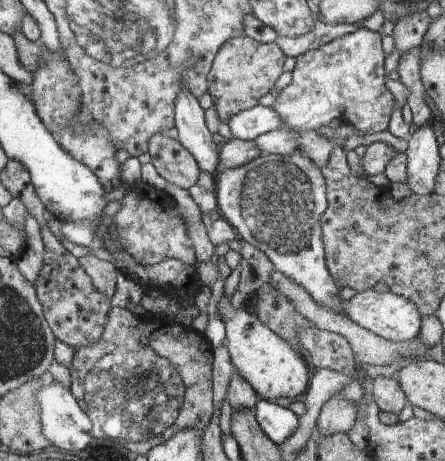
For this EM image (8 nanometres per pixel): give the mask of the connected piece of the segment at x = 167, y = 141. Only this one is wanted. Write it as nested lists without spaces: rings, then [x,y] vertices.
[[[159,133],[150,141],[149,152],[157,173],[168,183],[186,190],[197,184],[200,168],[178,139]]]

